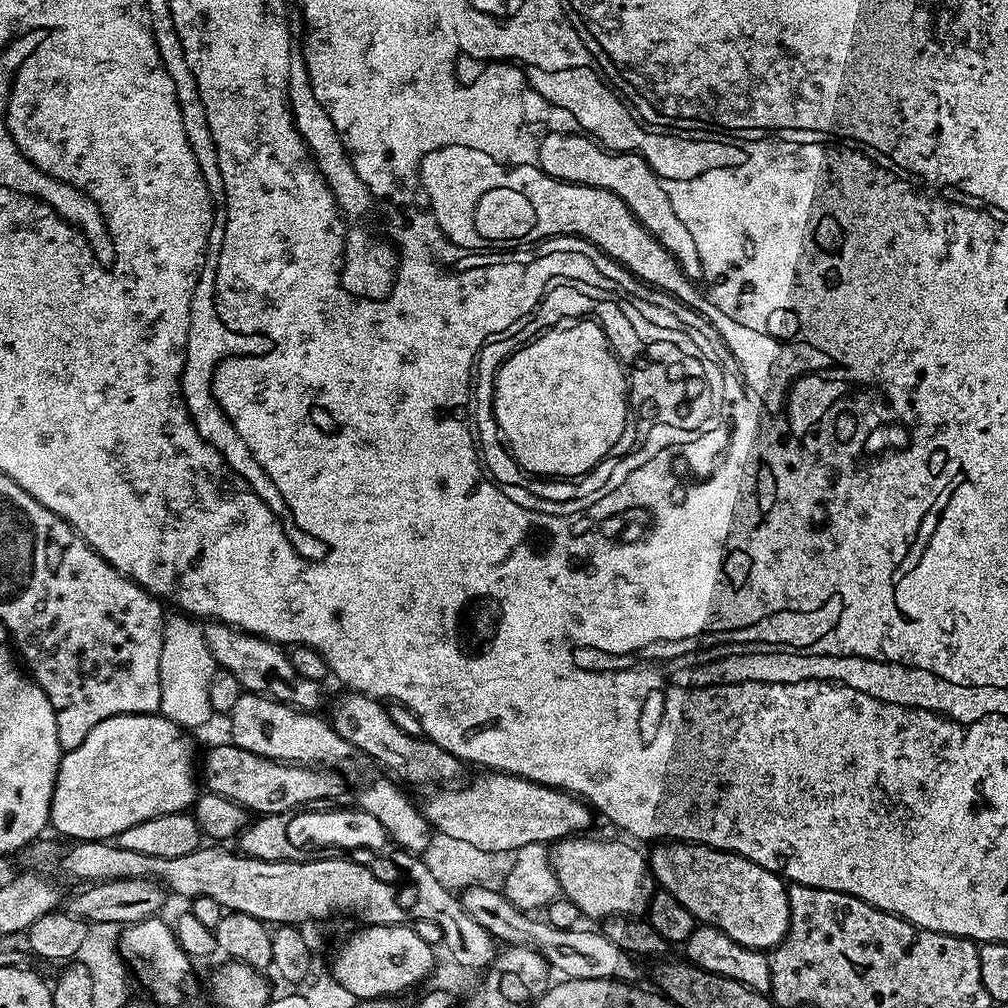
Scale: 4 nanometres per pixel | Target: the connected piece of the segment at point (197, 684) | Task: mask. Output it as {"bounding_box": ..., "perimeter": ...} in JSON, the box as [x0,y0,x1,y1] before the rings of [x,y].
{"bounding_box":[159,614,218,730],"perimeter":[[[172,614],[164,621],[162,638],[162,658],[160,659],[160,699],[159,715],[165,716],[180,728],[193,730],[200,728],[214,716],[210,706],[209,683],[218,665],[210,654],[209,640],[204,637],[204,628],[187,614]]]}

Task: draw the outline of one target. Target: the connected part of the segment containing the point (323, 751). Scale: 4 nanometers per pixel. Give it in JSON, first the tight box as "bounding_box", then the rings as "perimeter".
{"bounding_box":[230,695,354,766],"perimeter":[[[241,695],[230,713],[230,720],[231,743],[237,744],[242,750],[250,750],[271,760],[316,766],[321,763],[319,760],[337,760],[344,764],[354,756],[352,744],[342,739],[325,717],[323,720],[320,714],[301,712],[299,708],[280,704],[269,696]]]}

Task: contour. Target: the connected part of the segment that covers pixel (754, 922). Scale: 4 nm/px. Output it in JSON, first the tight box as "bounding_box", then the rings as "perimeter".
{"bounding_box":[650,842,790,950],"perimeter":[[[660,842],[650,852],[652,879],[674,894],[700,924],[709,924],[747,948],[771,950],[784,941],[790,922],[785,881],[737,852],[723,852],[708,844]]]}

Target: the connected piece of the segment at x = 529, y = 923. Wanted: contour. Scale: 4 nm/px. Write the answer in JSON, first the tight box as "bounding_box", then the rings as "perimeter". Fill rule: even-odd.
{"bounding_box":[459,884,640,982],"perimeter":[[[470,884],[459,893],[460,905],[492,935],[493,940],[501,945],[526,946],[542,958],[546,958],[549,969],[553,973],[561,972],[561,977],[569,980],[585,980],[598,978],[599,980],[623,980],[636,982],[640,976],[637,961],[628,952],[623,952],[610,938],[604,936],[603,931],[587,932],[584,926],[558,930],[558,926],[550,926],[547,920],[537,918],[535,915],[524,912],[514,906],[504,896],[503,891],[488,890],[485,886]],[[537,918],[537,920],[535,920]]]}

